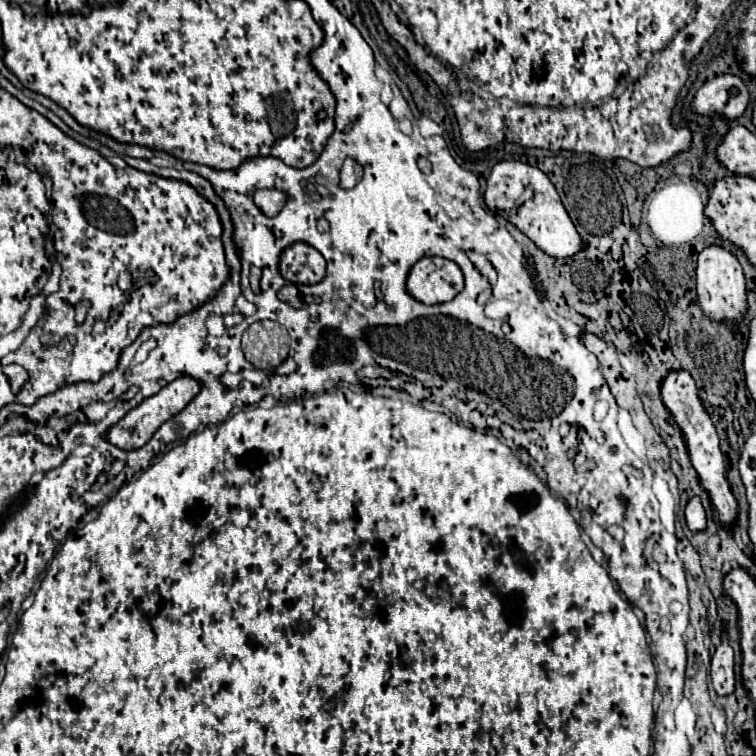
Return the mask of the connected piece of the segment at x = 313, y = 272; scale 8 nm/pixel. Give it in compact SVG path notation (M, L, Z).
M295 242L283 250L279 272L293 284L317 284L325 278L325 258L319 250L305 242Z

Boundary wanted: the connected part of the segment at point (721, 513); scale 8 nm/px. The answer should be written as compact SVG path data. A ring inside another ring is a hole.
M675 370L671 372L663 386L661 386L661 396L663 396L663 402L667 406L667 410L673 414L673 418L677 420L679 428L683 430L683 436L685 436L685 442L687 442L687 450L689 450L689 458L691 458L691 464L693 468L697 470L699 478L701 478L701 484L703 488L709 492L711 496L711 502L715 506L715 512L717 512L717 520L723 524L723 526L731 526L737 518L737 500L733 498L731 490L729 490L729 482L725 478L725 462L723 462L723 454L719 450L719 436L717 436L717 430L711 422L711 416L705 412L701 400L699 400L699 390L695 386L695 380L693 376L687 372L687 370Z

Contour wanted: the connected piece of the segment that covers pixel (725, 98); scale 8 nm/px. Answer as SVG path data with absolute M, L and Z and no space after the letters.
M723 74L703 84L695 96L693 110L707 116L719 114L723 118L735 120L745 112L749 98L749 90L739 76Z

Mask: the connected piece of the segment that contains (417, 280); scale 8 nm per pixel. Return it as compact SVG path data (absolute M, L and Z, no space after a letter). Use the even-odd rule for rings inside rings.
M427 256L411 268L407 290L423 304L449 302L463 290L463 272L453 260Z

